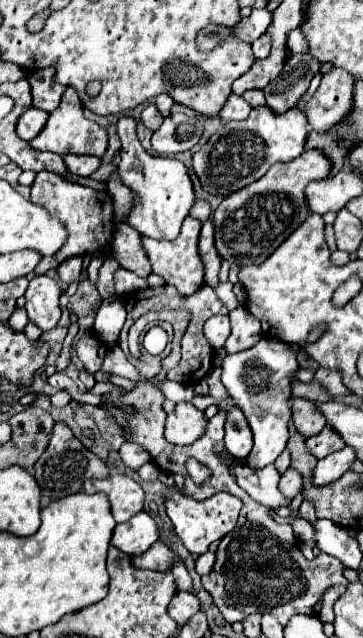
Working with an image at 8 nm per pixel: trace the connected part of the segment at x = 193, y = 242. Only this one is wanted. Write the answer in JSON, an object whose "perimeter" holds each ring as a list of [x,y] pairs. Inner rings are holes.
{"perimeter":[[[186,217],[180,235],[174,241],[156,241],[156,239],[142,237],[144,249],[152,263],[152,271],[164,277],[168,285],[174,285],[180,295],[192,295],[204,285],[204,267],[198,257],[198,235],[200,235],[200,221]]]}

